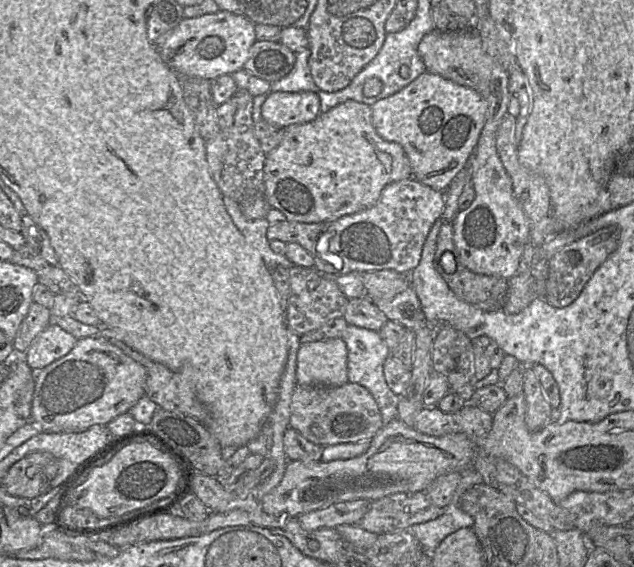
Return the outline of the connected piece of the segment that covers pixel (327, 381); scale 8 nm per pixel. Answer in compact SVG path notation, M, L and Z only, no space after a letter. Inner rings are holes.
M341 338L302 343L297 353L297 384L342 386L349 382L347 364L347 346Z

